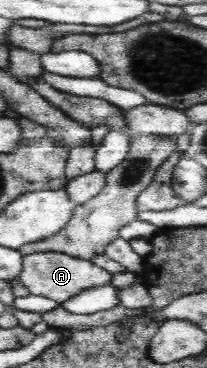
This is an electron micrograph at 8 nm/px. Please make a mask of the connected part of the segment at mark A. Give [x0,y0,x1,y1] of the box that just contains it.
[18,252,113,304]

